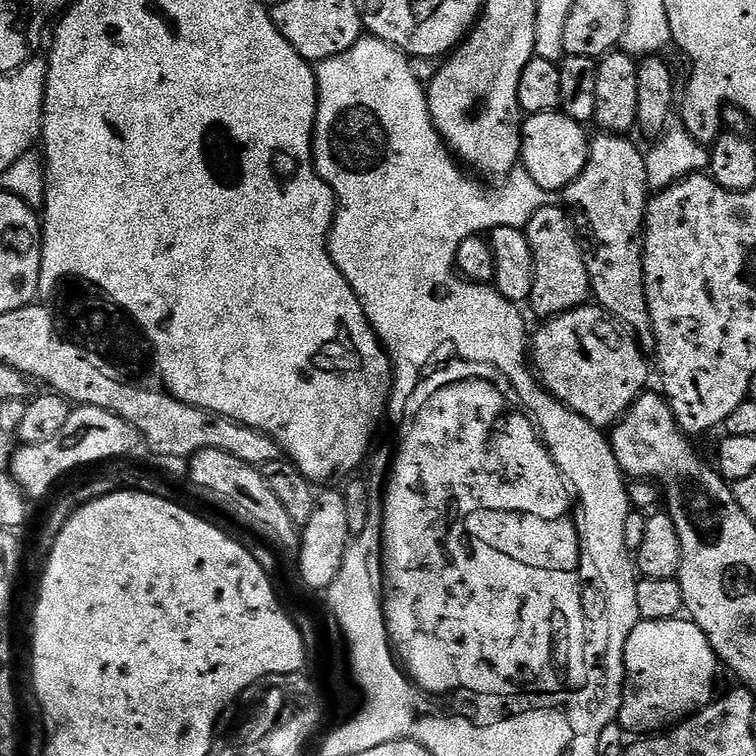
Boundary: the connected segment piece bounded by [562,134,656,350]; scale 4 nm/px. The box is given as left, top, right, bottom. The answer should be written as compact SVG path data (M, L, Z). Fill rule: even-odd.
M596 134L596 136L593 135L591 137L588 145L588 161L586 162L586 166L579 178L574 182L570 182L570 186L564 189L562 193L562 199L564 199L562 207L572 217L572 223L578 233L579 239L582 241L586 270L590 274L591 295L594 297L595 303L599 307L605 308L611 316L623 322L628 331L635 335L642 349L652 350L656 347L656 337L652 334L652 319L650 318L648 299L646 298L646 290L644 289L644 211L648 209L650 189L648 179L646 178L645 153L643 151L640 152L639 146L634 141L628 139L632 138L629 138L627 135L614 136L611 134Z

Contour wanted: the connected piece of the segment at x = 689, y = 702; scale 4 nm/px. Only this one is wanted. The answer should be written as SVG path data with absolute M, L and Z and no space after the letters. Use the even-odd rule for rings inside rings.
M687 618L675 620L641 620L634 626L624 647L624 697L621 700L618 723L625 733L644 738L665 730L696 715L712 703L712 683L716 680L718 661L716 651L710 646L706 634L694 621Z

